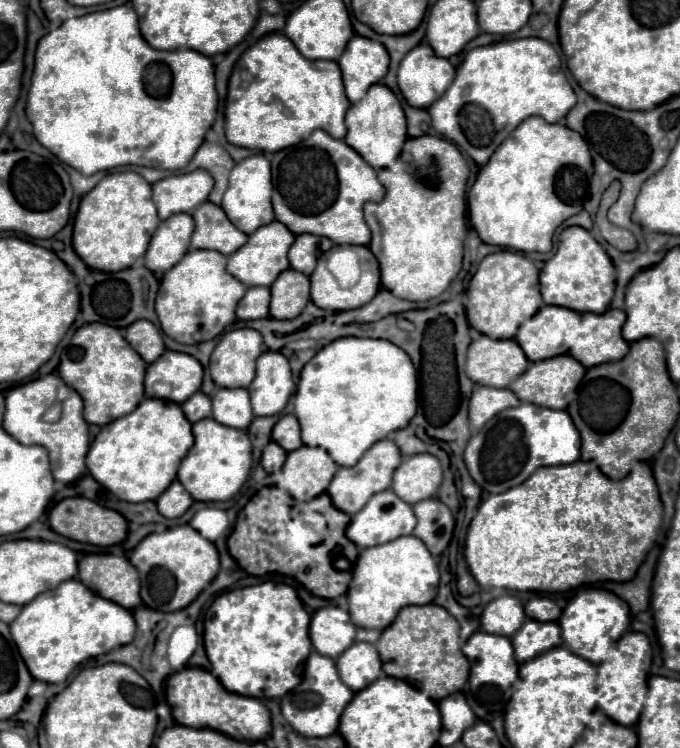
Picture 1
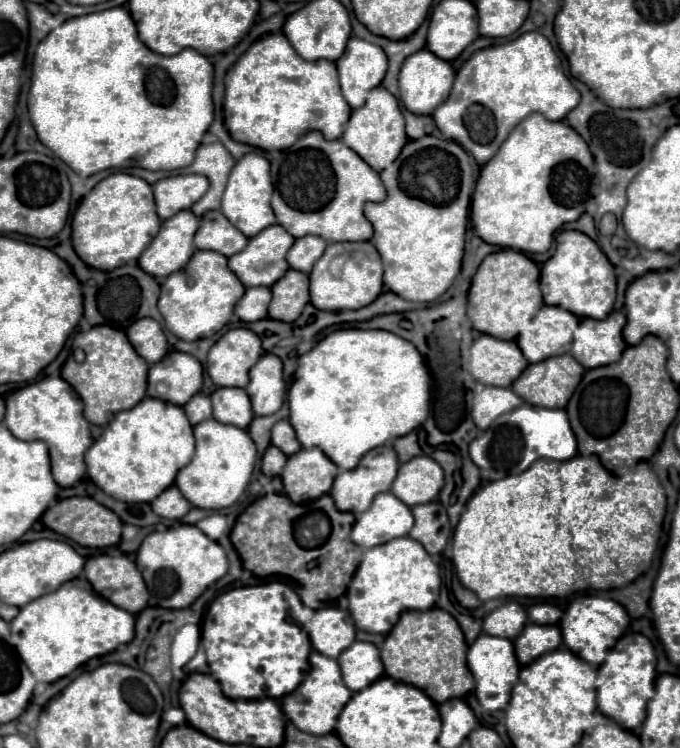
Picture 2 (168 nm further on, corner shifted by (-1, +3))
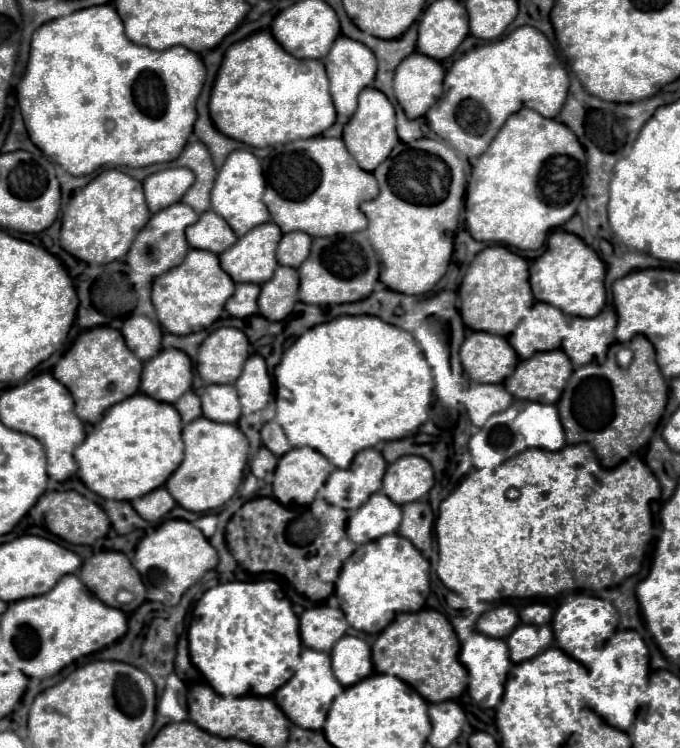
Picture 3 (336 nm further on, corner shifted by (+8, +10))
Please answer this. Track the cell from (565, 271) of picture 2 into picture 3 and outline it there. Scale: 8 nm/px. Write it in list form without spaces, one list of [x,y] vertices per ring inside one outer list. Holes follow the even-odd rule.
[[[553,232],[547,242],[547,250],[531,262],[529,284],[533,296],[541,302],[557,306],[571,316],[591,318],[605,306],[605,264],[593,248],[589,248],[579,236],[571,232]]]

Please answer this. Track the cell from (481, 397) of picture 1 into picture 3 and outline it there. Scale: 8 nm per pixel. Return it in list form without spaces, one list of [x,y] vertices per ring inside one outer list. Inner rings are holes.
[[[473,384],[463,396],[469,420],[479,428],[491,414],[507,410],[511,402],[513,396],[505,390],[503,384]]]

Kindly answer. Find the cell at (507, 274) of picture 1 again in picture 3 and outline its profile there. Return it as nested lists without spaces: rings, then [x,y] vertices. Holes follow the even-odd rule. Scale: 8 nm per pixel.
[[[487,246],[485,250],[481,250],[475,260],[471,262],[461,286],[459,286],[459,300],[461,300],[461,318],[463,322],[473,328],[473,330],[483,330],[483,332],[491,332],[491,334],[499,334],[499,336],[509,336],[513,332],[515,326],[515,318],[519,316],[519,306],[533,306],[533,294],[531,294],[531,286],[529,286],[529,264],[527,260],[523,260],[521,256],[517,256],[515,252],[511,252],[505,246]]]

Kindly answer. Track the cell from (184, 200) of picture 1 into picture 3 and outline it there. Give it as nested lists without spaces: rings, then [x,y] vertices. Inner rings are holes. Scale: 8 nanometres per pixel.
[[[167,168],[167,170],[159,170],[151,174],[143,182],[149,210],[159,212],[179,202],[185,190],[189,190],[189,186],[193,186],[193,172],[185,168]]]

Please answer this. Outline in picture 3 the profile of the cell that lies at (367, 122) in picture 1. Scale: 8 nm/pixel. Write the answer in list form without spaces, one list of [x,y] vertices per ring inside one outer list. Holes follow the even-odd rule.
[[[367,86],[365,90],[361,90],[359,106],[355,114],[343,120],[343,142],[349,154],[367,172],[373,172],[391,154],[393,146],[399,142],[399,136],[395,132],[395,108],[381,90],[373,86]]]

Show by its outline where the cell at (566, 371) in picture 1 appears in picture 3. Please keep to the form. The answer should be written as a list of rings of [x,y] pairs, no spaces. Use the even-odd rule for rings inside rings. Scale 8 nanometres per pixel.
[[[551,350],[533,354],[533,358],[525,358],[519,362],[517,370],[503,382],[503,386],[519,400],[535,400],[546,404],[555,404],[573,372],[573,364],[569,362],[567,354],[563,350]]]

